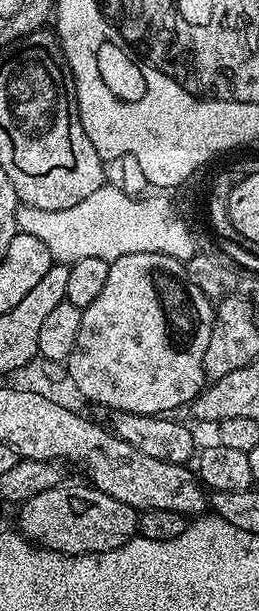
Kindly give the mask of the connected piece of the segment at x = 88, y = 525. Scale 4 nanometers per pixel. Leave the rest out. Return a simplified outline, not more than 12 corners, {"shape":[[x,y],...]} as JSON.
{"shape":[[94,485],[22,503],[18,533],[62,554],[121,548],[139,514]]}

